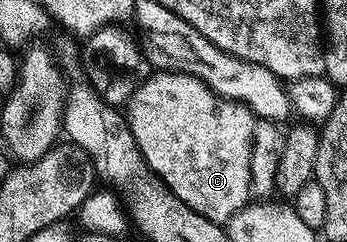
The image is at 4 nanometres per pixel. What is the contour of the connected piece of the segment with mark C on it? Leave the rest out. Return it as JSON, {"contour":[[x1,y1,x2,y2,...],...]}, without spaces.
{"contour":[[155,71,152,72,151,76,148,77,138,89,136,89,131,100,127,102,125,106,125,116,127,119,127,126,133,131,133,139,137,139,137,147,141,151,145,163,149,163,151,170,166,183,169,187,169,191,173,191,173,195,177,195,177,199,181,199,181,203,193,207,193,211,205,215,205,219,226,223,237,210,242,209,244,205,252,200,251,148,253,147,253,129,257,118,255,114,252,113,249,106,243,104,242,101,230,101,228,97,222,97,214,93,205,82,201,79,197,79,193,75]]}

